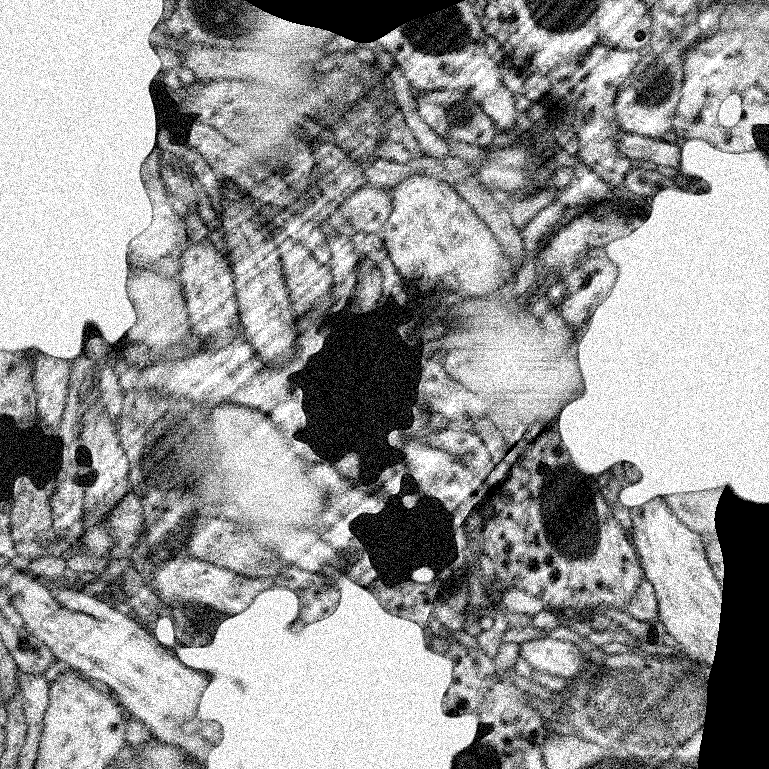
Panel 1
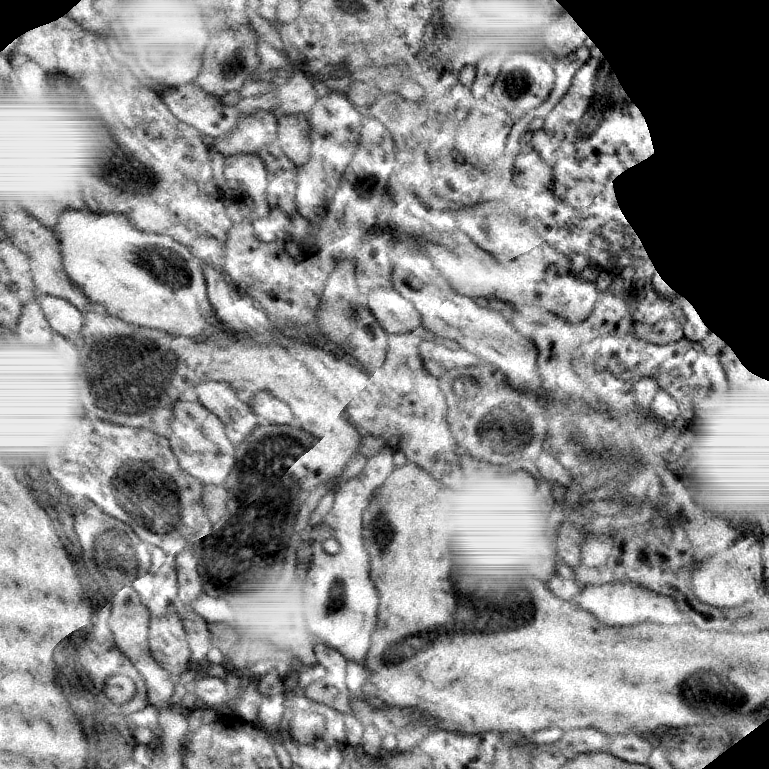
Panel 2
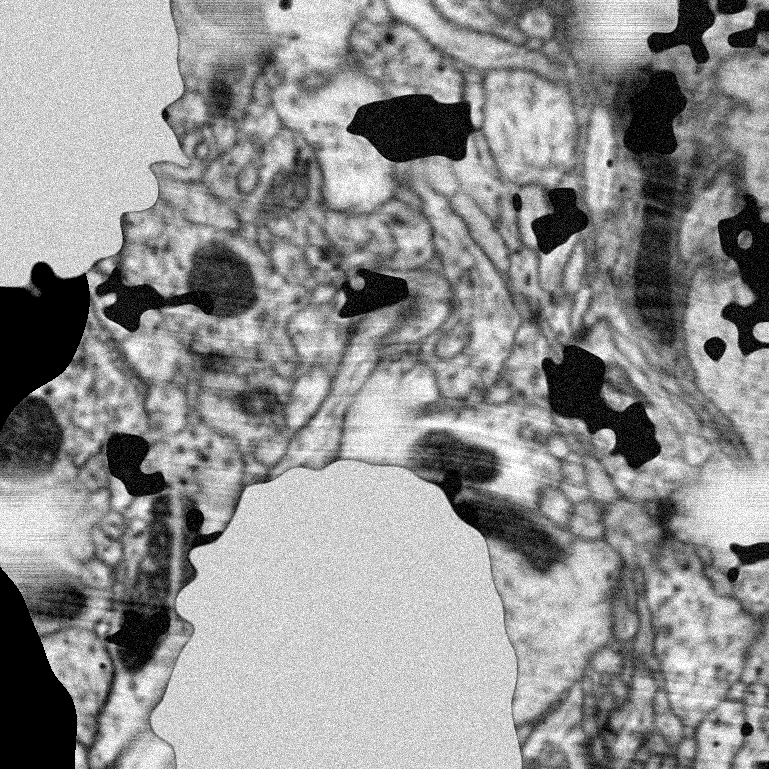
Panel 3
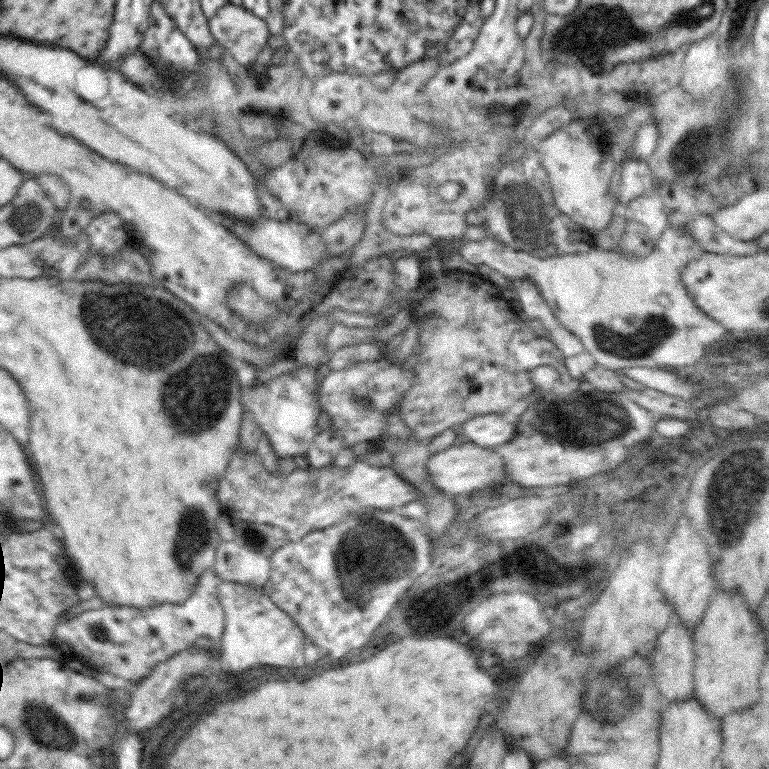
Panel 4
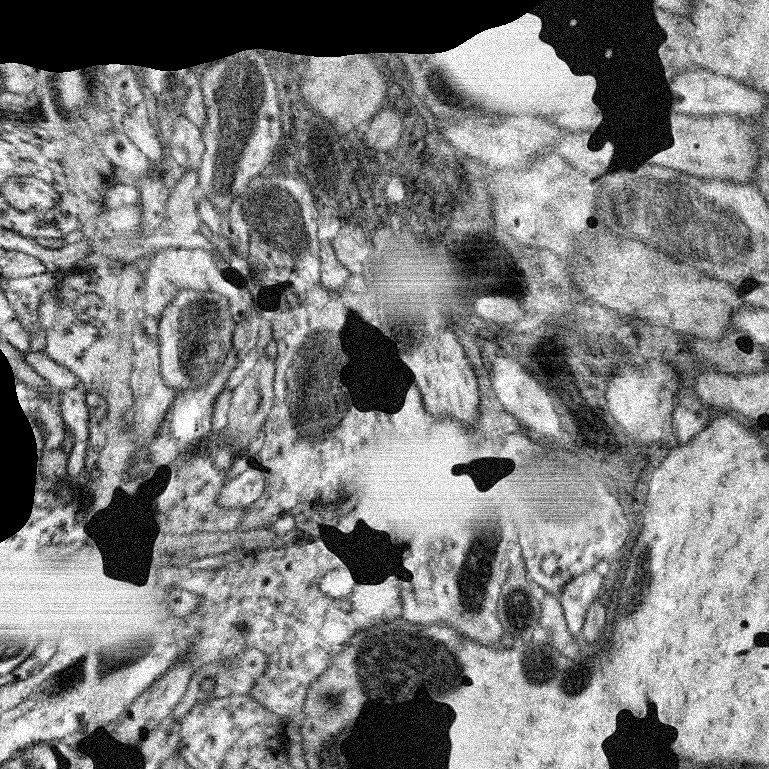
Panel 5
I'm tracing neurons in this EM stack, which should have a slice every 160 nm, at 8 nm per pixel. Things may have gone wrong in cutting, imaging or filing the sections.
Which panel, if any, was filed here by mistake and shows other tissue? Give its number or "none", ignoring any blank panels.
1

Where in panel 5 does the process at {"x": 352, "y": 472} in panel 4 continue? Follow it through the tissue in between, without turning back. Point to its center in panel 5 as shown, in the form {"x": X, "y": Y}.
{"x": 458, "y": 562}

